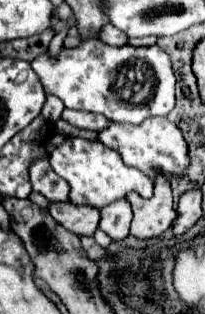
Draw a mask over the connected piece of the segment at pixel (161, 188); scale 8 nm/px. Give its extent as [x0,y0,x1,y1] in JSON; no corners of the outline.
[127,174,175,238]

